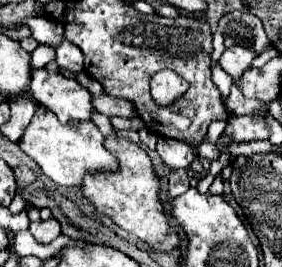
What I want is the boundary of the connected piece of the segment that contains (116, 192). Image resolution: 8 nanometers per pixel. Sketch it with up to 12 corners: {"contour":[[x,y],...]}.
{"contour":[[107,137],[119,173],[83,181],[99,213],[149,247],[173,251],[151,159]]}

